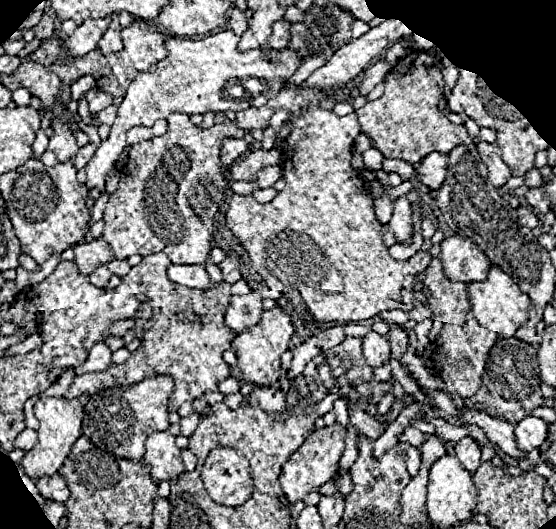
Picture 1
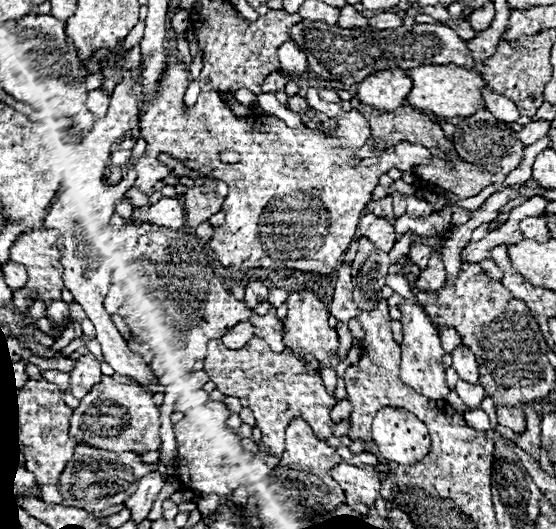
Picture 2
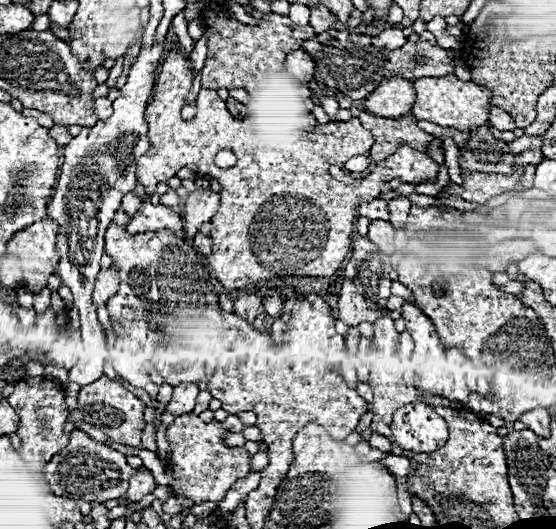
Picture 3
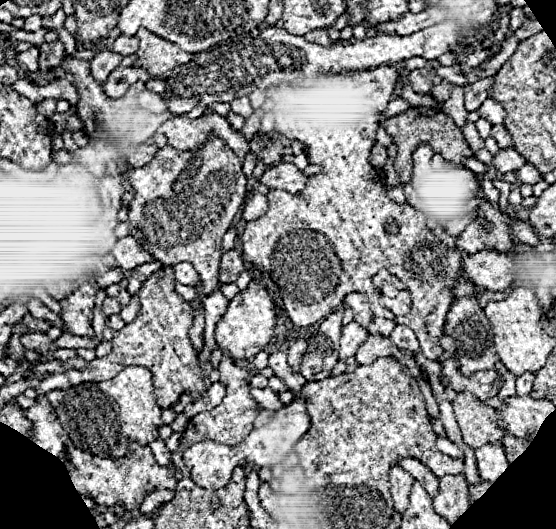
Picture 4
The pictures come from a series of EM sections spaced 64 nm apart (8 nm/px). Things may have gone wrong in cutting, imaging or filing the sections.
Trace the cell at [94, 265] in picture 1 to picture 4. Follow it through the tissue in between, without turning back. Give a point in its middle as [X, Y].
[129, 255]

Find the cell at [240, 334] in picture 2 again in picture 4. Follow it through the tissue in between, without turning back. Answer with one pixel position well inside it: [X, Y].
[184, 273]

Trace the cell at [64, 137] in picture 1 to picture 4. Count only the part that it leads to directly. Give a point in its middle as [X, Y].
[95, 156]

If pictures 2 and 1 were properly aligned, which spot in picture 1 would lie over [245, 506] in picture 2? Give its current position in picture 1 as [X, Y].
[61, 376]

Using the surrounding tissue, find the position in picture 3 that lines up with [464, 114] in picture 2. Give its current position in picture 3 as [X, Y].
[463, 123]

